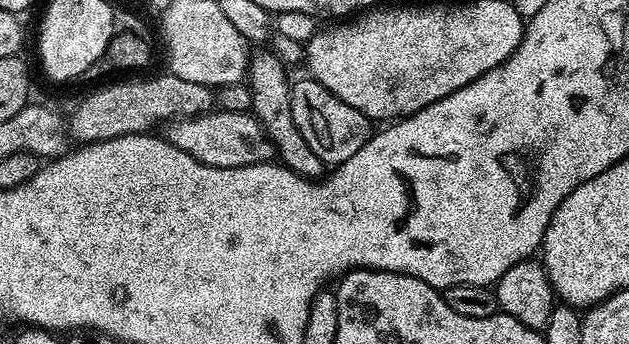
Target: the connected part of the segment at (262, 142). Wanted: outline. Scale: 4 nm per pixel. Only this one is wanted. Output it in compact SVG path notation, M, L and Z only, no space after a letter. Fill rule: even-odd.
M211 110L192 117L182 117L166 125L165 138L185 151L195 161L214 168L268 163L274 157L273 145L252 113Z

